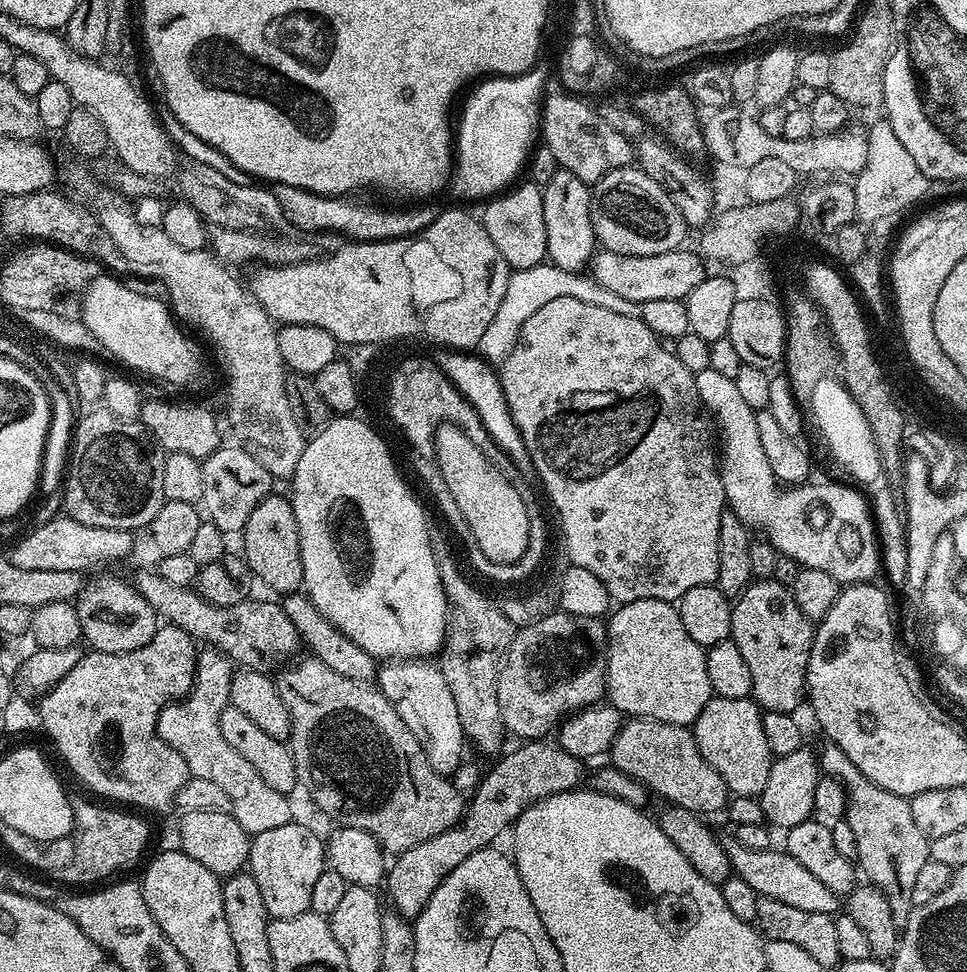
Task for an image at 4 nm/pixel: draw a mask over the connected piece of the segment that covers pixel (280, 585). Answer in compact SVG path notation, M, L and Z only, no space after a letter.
M273 494L258 502L250 522L242 533L242 559L249 573L253 572L266 587L279 594L299 593L304 587L304 567L298 538L298 522L294 518L292 501L287 495Z

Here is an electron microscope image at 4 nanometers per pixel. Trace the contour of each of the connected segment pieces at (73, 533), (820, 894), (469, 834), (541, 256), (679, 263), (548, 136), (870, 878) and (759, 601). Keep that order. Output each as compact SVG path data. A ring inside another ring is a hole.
M59 515L38 525L29 536L21 535L15 541L17 544L10 551L14 566L22 566L22 570L70 570L84 574L87 568L96 568L107 560L124 560L131 554L132 532L102 526L82 526L82 522L70 515Z
M728 838L723 841L729 862L732 863L732 871L740 876L744 882L754 886L754 890L765 900L777 900L786 902L786 906L794 906L798 910L810 910L810 914L826 914L832 916L839 913L842 908L841 897L834 894L818 877L810 874L802 862L798 862L786 850L779 850L775 847L766 850L746 850L735 838Z
M541 738L521 743L521 748L516 748L513 752L505 751L499 757L501 760L481 778L480 785L476 788L476 797L467 801L464 819L457 827L434 838L426 838L426 842L418 842L418 846L410 846L410 850L399 853L393 859L396 860L393 864L391 861L386 872L386 888L388 884L391 907L399 916L420 916L426 902L430 902L434 890L446 878L446 874L450 874L458 862L470 858L470 854L495 845L496 839L504 831L505 835L527 808L551 796L581 787L585 761L579 760L574 754L566 754L559 743L547 744L548 742Z
M531 182L519 184L517 183L515 187L503 194L491 197L483 205L485 208L484 216L482 215L486 234L490 234L490 242L494 242L494 246L498 246L498 254L502 254L502 258L506 258L509 269L512 270L526 270L530 266L543 264L548 254L546 214L542 214L544 194L541 185Z
M600 250L590 261L590 275L602 286L606 286L606 290L619 294L621 298L630 298L630 302L645 304L662 298L683 300L706 275L705 261L695 251L692 251L693 253L684 251L631 256Z
M564 90L558 92L542 104L542 144L554 154L557 165L589 186L597 184L610 170L629 167L634 160L634 148L629 140L606 126L599 111L588 105L591 103Z
M824 742L818 748L818 759L821 773L836 781L848 799L846 819L850 830L854 830L854 843L858 846L855 863L863 879L886 894L894 922L904 925L914 907L914 882L928 861L929 839L922 834L922 830L918 830L914 822L911 799L890 790L882 790L882 786L870 782L870 778L866 778L866 774L862 774L862 770L858 770L858 766L854 766L846 754L842 754L837 744Z
M753 579L752 583L735 597L732 604L732 639L738 646L752 679L751 699L760 705L764 712L795 713L800 703L805 703L808 687L808 663L814 635L813 621L808 619L802 610L798 610L798 602L794 602L792 589L787 584L776 580Z

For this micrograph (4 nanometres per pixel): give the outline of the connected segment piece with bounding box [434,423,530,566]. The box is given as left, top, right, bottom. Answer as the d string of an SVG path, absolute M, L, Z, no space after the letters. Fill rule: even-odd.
M442 424L436 429L434 441L435 467L439 469L447 489L450 490L454 502L458 502L458 510L462 510L462 518L466 518L466 526L470 526L471 543L476 544L498 566L512 566L515 560L523 561L528 550L530 526L526 518L526 505L522 498L506 478L470 442L470 438L456 424Z

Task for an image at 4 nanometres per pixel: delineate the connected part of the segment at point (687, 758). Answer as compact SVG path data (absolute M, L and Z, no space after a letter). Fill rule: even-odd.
M643 718L625 719L610 749L611 767L634 778L645 788L656 792L669 805L684 807L697 814L723 813L730 793L722 774L702 758L695 731L691 727ZM656 791L656 792L655 792Z

